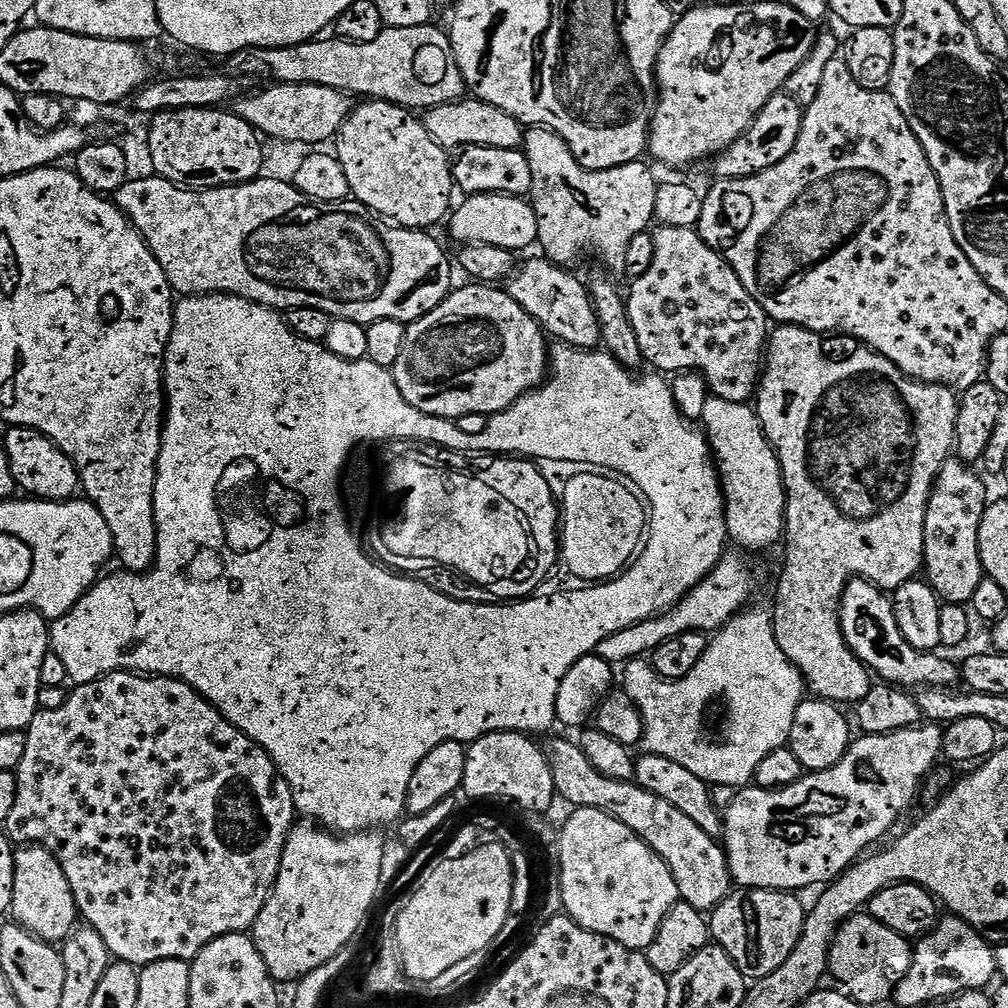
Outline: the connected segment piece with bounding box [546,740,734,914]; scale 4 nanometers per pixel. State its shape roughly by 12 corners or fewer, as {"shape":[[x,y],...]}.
{"shape":[[546,744],[559,799],[622,822],[708,914],[733,891],[723,847],[666,798]]}

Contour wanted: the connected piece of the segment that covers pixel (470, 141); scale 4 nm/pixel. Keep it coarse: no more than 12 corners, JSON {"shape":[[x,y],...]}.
{"shape":[[461,98],[423,113],[445,150],[514,150],[525,125],[506,110]]}

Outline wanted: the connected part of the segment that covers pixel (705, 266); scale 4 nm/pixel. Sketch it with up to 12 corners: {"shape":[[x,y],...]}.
{"shape":[[657,227],[630,326],[660,374],[757,395],[770,321],[696,228]]}

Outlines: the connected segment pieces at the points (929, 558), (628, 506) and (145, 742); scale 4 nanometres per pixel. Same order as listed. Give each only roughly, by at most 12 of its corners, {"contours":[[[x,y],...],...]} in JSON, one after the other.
{"contours":[[[949,458],[926,510],[922,572],[945,604],[985,578],[981,473]],[[580,472],[559,500],[560,556],[588,582],[640,548],[644,504]],[[179,678],[37,712],[2,825],[137,969],[255,926],[296,803]]]}

